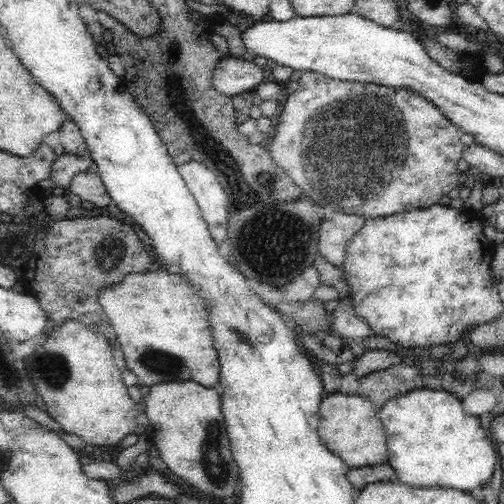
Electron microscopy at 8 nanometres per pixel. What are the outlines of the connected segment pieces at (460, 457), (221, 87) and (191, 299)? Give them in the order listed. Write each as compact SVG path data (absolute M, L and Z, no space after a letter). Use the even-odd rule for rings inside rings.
M425 387L414 389L390 398L378 414L387 436L388 463L394 469L395 482L470 492L492 478L499 453L487 439L479 417L466 414L462 401L454 395Z
M226 56L216 66L213 86L225 96L253 91L264 83L262 67L241 57Z
M174 270L130 273L123 276L119 283L100 289L97 294L98 302L107 314L124 353L126 368L136 374L137 384L140 386L193 380L205 387L218 388L220 364L218 354L212 348L213 334L209 327L209 314L203 300L195 296L185 278L186 276L181 276Z

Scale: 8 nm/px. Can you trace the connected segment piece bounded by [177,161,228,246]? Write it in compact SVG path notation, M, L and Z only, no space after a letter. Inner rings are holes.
M185 162L177 166L177 169L190 193L194 195L212 239L218 246L222 246L226 242L228 223L226 191L213 171L201 162Z

